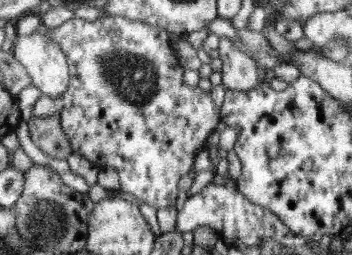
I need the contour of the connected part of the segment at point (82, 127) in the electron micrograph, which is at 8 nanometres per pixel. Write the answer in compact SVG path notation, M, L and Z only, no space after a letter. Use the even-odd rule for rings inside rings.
M109 16L100 17L95 22L89 22L89 20L81 20L74 18L67 23L61 24L58 28L46 29L44 34L49 36L53 42L57 42L62 50L66 53L66 58L69 60L70 69L70 86L66 94L63 94L61 98L52 100L51 96L43 95L33 105L32 116L37 118L49 118L51 116L57 116L63 131L67 137L69 137L69 143L75 153L80 154L83 158L91 161L91 164L96 169L113 169L117 171L120 180L120 188L124 192L134 194L137 198L143 200L144 203L154 206L157 210L159 208L166 208L168 206L176 205L177 198L177 182L183 174L187 174L191 168L193 168L193 160L195 160L195 154L197 154L197 148L207 140L207 136L213 132L213 128L217 126L219 122L219 116L215 112L215 106L213 106L213 100L203 94L199 88L189 88L183 84L183 68L175 52L171 50L169 46L169 32L160 28L150 26L149 23L140 21L131 21L121 16Z

